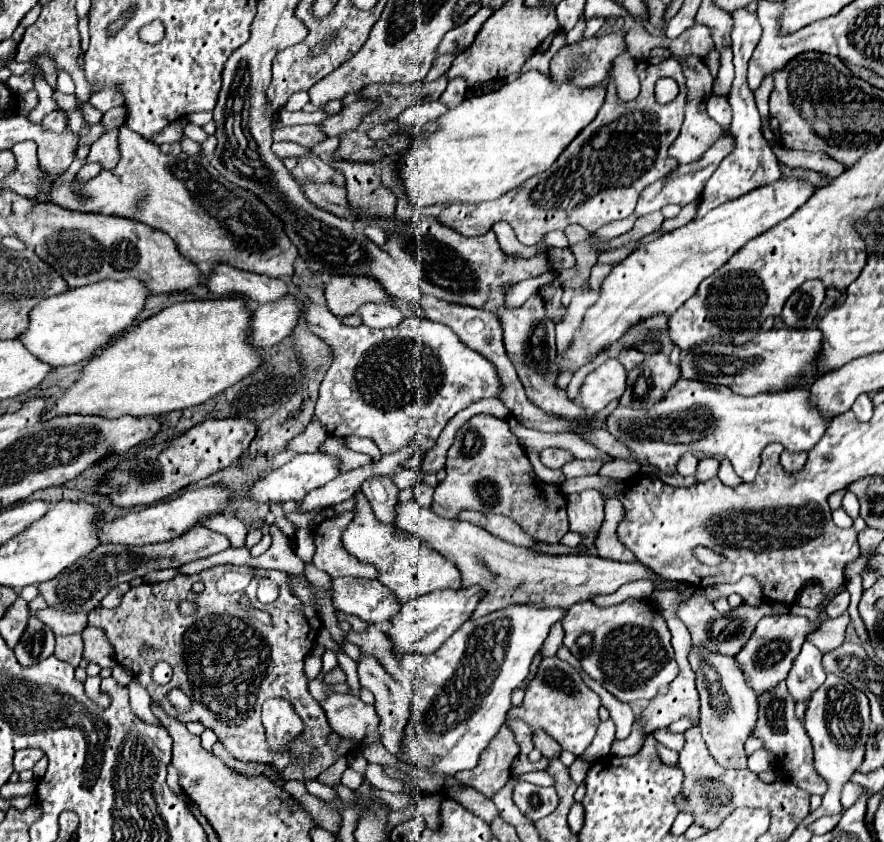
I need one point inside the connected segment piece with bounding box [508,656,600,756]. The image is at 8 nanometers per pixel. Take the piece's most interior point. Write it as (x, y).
(558, 700)

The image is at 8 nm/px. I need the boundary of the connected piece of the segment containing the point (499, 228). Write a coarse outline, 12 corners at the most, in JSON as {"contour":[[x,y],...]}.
{"contour":[[507,222],[492,230],[505,254],[525,259],[536,255],[536,245],[521,244]]}

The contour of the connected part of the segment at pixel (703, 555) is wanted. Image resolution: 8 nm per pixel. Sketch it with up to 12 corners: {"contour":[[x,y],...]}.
{"contour":[[696,548],[696,557],[707,565],[718,565],[722,556],[708,548]]}

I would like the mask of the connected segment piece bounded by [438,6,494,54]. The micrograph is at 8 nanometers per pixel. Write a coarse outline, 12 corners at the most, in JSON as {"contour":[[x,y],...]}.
{"contour":[[490,6],[444,36],[438,54],[458,52],[474,42],[492,16]]}

